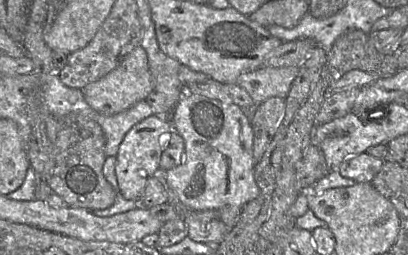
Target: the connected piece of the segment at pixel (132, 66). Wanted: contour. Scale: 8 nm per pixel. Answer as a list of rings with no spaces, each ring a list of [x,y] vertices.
[[[141,45],[137,46],[114,70],[101,79],[88,84],[82,90],[88,105],[104,115],[118,114],[137,102],[145,100],[151,92],[155,91],[155,86],[144,48]]]

